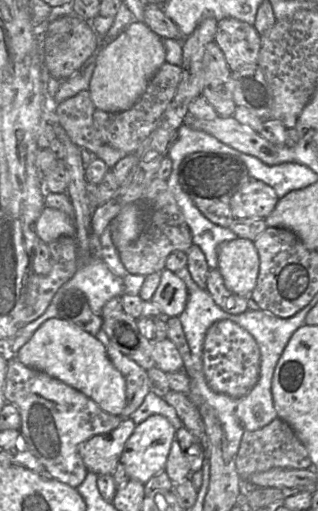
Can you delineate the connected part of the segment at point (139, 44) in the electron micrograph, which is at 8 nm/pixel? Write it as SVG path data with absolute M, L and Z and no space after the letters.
M132 21L97 57L88 89L95 107L108 112L130 109L165 62L163 38L152 31L145 22Z

